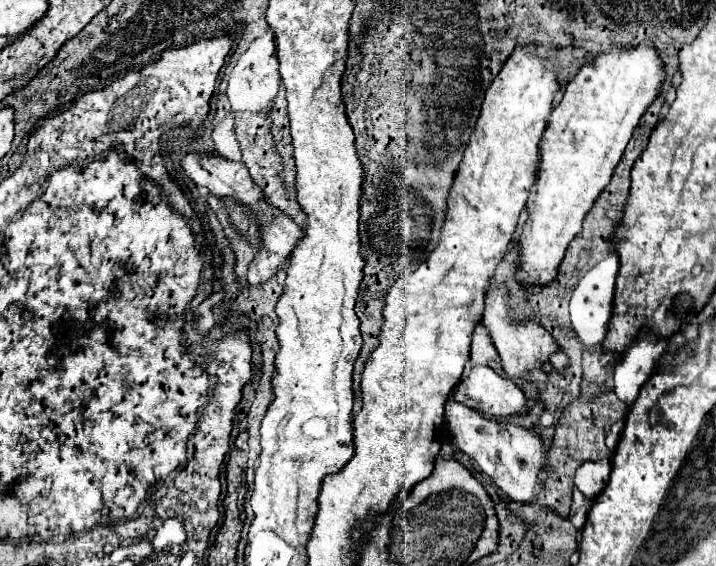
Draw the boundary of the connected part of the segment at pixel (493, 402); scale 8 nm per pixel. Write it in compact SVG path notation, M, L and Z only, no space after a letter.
M473 366L469 376L459 382L455 398L495 418L527 412L521 388L513 380L501 378L489 366Z

